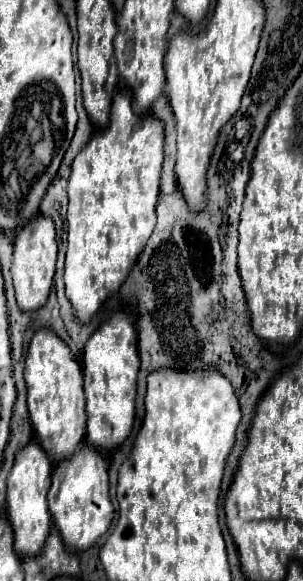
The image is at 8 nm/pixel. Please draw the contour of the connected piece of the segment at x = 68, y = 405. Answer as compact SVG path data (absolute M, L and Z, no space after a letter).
M40 328L26 352L26 388L28 388L28 410L34 426L34 434L46 454L54 460L64 460L86 434L86 412L84 412L84 390L82 390L82 368L72 356L66 342L50 328Z

